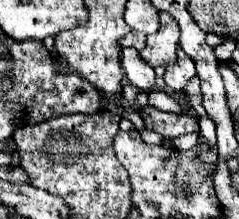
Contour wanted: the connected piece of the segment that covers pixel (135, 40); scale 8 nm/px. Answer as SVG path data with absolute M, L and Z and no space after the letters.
M133 30L133 32L129 32L129 34L121 40L121 48L125 48L125 46L133 46L133 48L141 50L141 48L143 48L143 44L145 43L146 35L143 34L143 32Z

